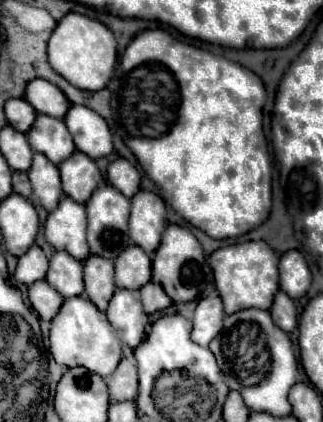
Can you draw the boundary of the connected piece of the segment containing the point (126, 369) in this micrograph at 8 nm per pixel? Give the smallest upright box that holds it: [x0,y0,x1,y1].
[106,359,138,401]

